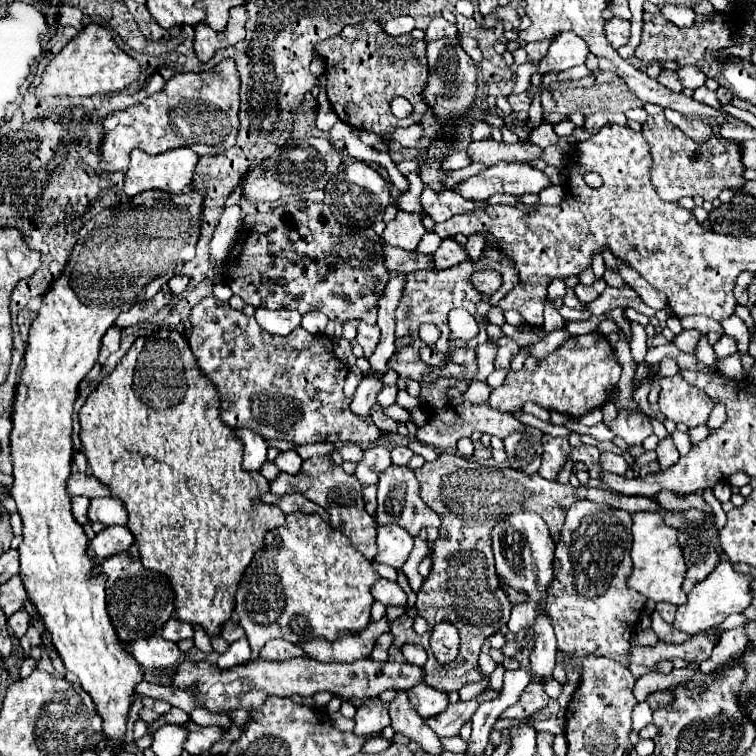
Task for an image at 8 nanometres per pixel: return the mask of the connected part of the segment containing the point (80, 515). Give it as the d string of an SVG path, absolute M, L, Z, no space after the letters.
M81 496L71 498L71 512L79 524L89 524L87 522L87 508L89 508L89 498L81 498Z

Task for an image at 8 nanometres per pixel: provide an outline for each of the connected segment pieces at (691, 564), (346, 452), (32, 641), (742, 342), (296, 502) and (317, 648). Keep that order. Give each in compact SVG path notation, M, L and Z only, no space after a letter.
M685 510L679 514L665 512L663 518L665 518L665 524L669 524L671 528L677 530L679 544L683 550L683 560L687 566L683 590L689 592L697 582L701 582L705 576L709 576L709 572L721 562L723 548L719 542L719 528L715 526L715 516L703 516L703 512L697 512L697 510Z
M345 444L345 446L341 446L341 448L339 448L339 452L341 452L343 460L357 462L357 460L361 460L361 452L363 452L363 448L361 448L361 446L357 446L357 444Z
M37 618L31 626L29 626L29 630L27 630L27 634L21 638L21 646L23 646L23 652L25 652L25 658L29 656L29 652L31 652L31 648L33 646L39 646L41 644L41 632L43 632L43 622L41 622L41 618Z
M733 314L733 316L725 318L725 320L721 320L719 324L721 324L721 328L723 328L725 334L729 334L729 336L733 336L733 338L737 340L739 354L747 354L751 336L749 336L749 330L747 330L747 326L743 324L743 320L741 320L737 314Z
M267 492L265 496L261 496L261 502L269 502L269 504L275 504L279 506L285 514L291 514L291 512L302 512L304 514L319 514L327 523L330 518L326 510L313 502L307 500L305 496L301 494L283 494L283 496L277 496L273 492Z
M387 616L381 618L377 624L369 624L361 632L341 632L341 636L335 642L327 642L321 638L301 642L303 650L309 658L319 662L355 662L361 658L371 658L371 650L377 642L377 638L389 630Z

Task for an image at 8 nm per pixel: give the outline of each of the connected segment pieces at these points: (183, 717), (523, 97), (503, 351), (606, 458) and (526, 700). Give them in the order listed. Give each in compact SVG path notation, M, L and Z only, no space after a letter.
M171 708L167 714L163 714L159 720L155 720L151 726L149 726L149 734L153 734L159 726L163 726L163 724L167 724L167 722L171 722L171 724L185 724L189 720L189 714L185 714L181 708Z
M527 92L517 94L517 96L511 94L511 96L509 96L509 104L511 104L511 108L513 108L515 112L521 112L521 110L529 112L529 108L531 108L531 98L529 98Z
M507 336L491 338L489 342L497 346L497 354L495 354L495 360L493 360L495 368L503 368L503 370L507 370L509 364L511 364L511 360L513 360L513 358L517 356L517 352L519 352L519 344L517 344L515 340L507 338Z
M601 452L601 468L613 474L625 474L629 470L629 464L623 456L617 456L613 452Z
M529 684L529 688L525 688L525 692L521 694L521 700L511 706L503 718L531 718L533 712L545 708L549 702L547 692L543 690L543 684Z

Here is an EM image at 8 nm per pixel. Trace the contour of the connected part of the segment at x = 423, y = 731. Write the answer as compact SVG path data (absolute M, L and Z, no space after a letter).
M397 690L397 696L391 702L389 714L391 714L393 730L419 742L423 746L423 750L429 754L441 754L443 752L439 738L433 736L433 732L423 724L423 718L411 708L405 690Z

